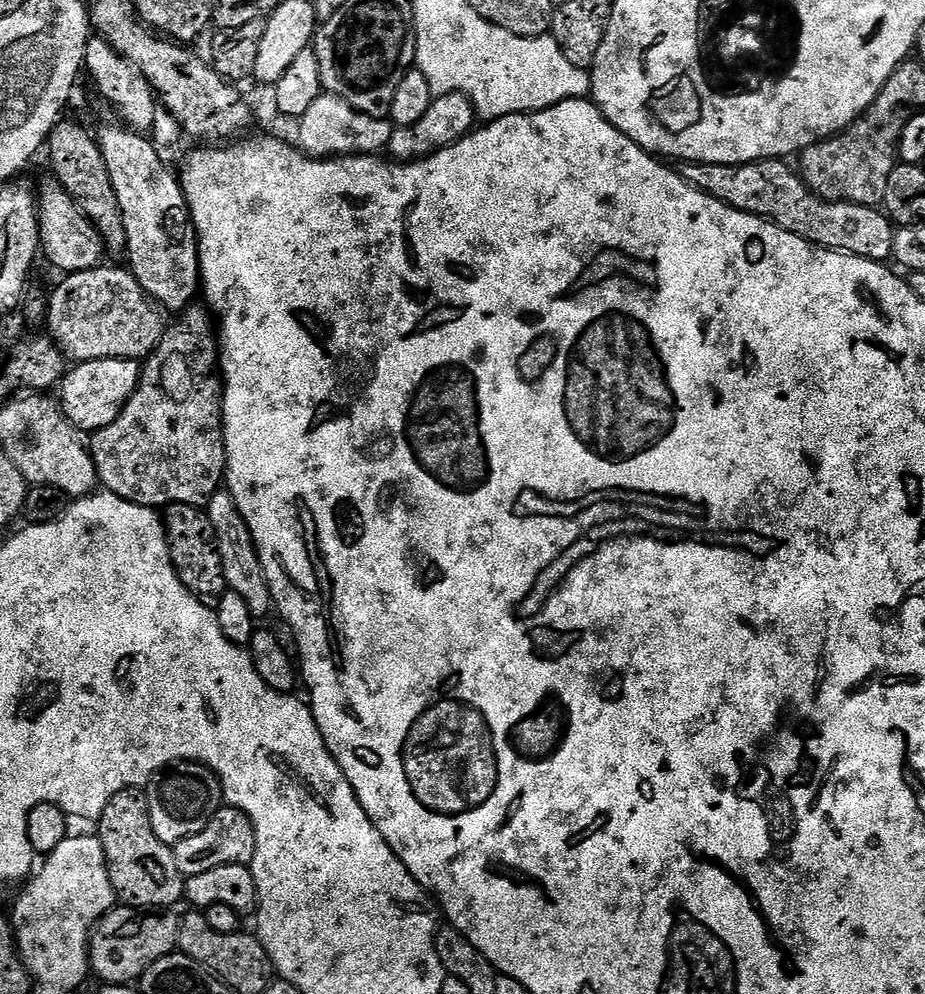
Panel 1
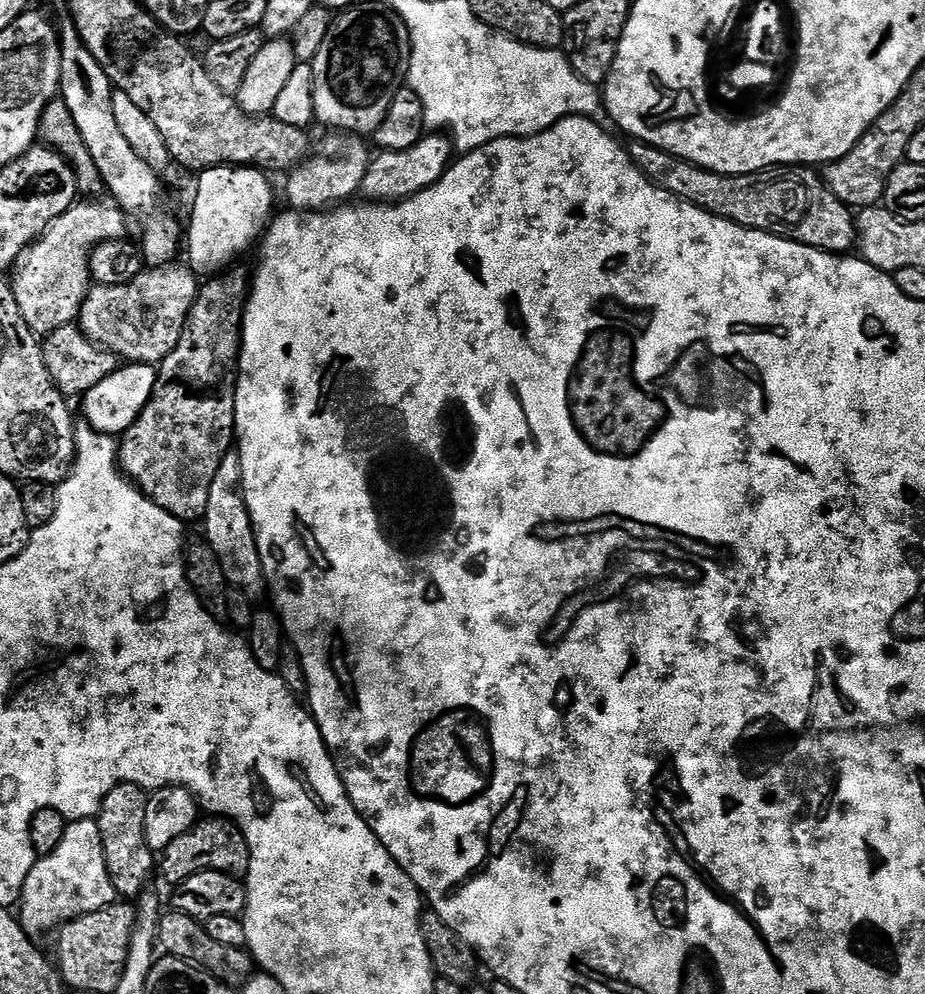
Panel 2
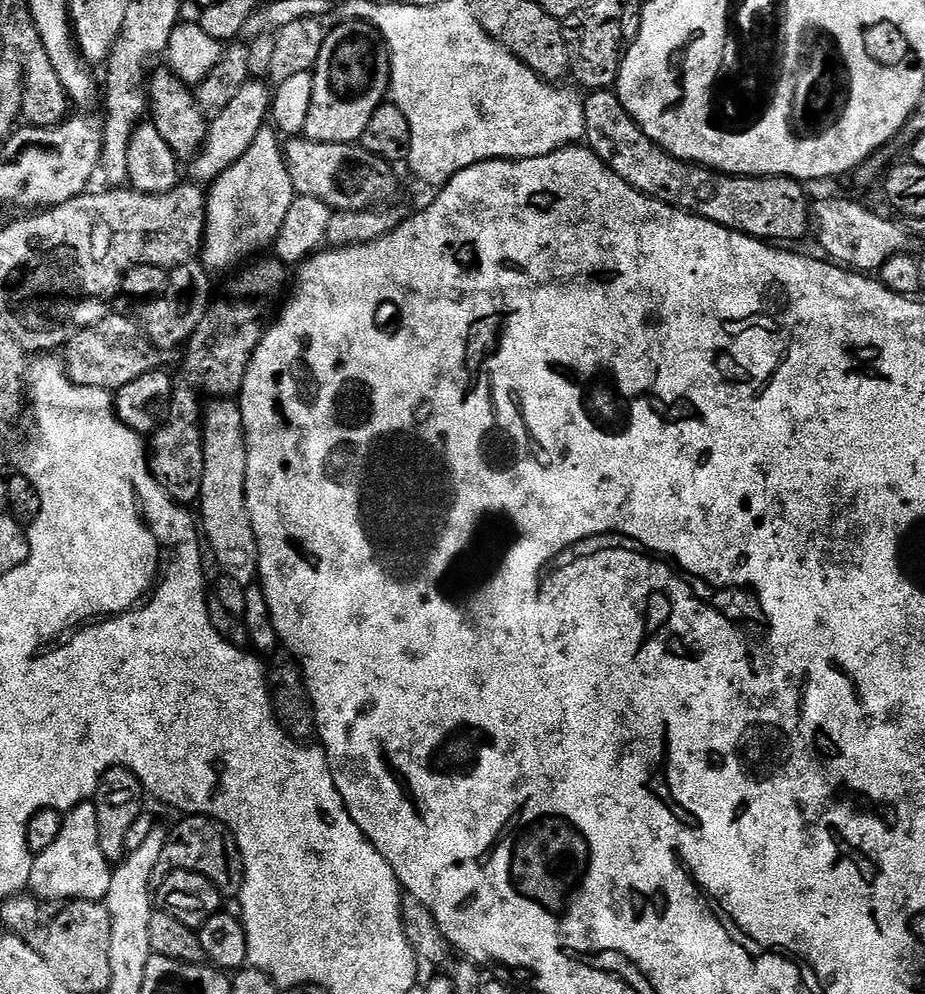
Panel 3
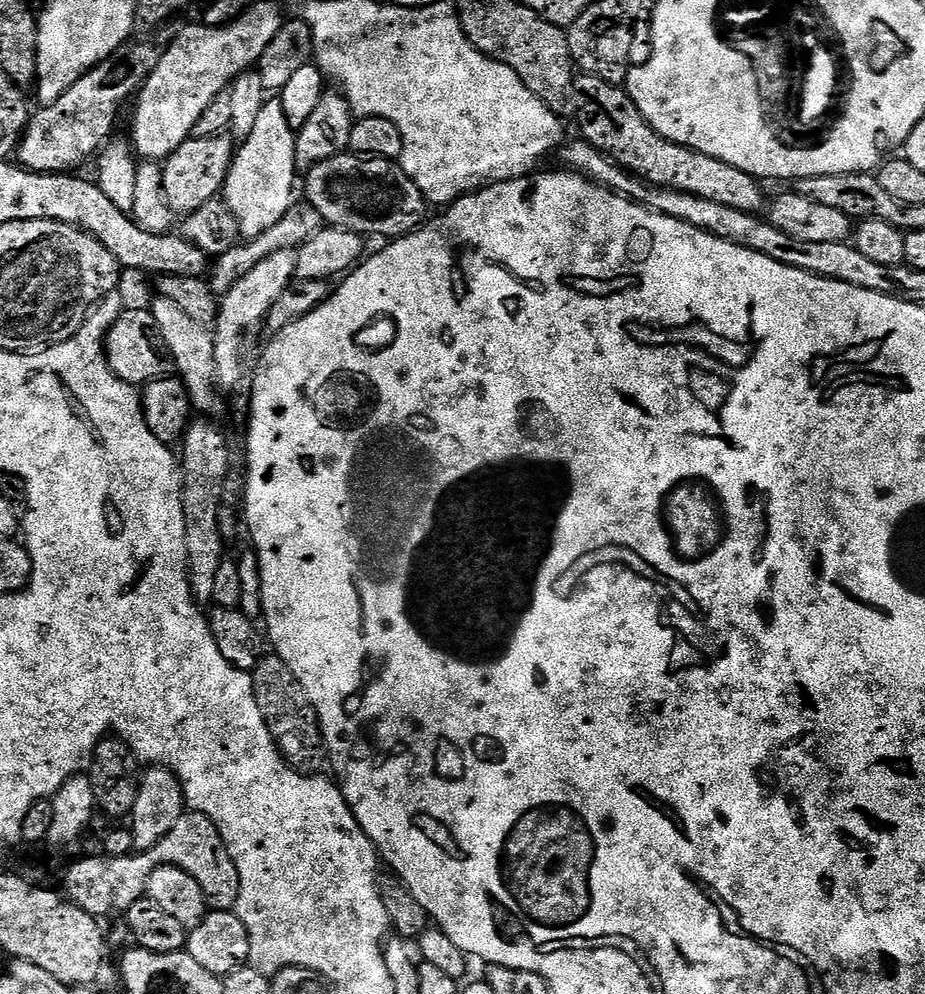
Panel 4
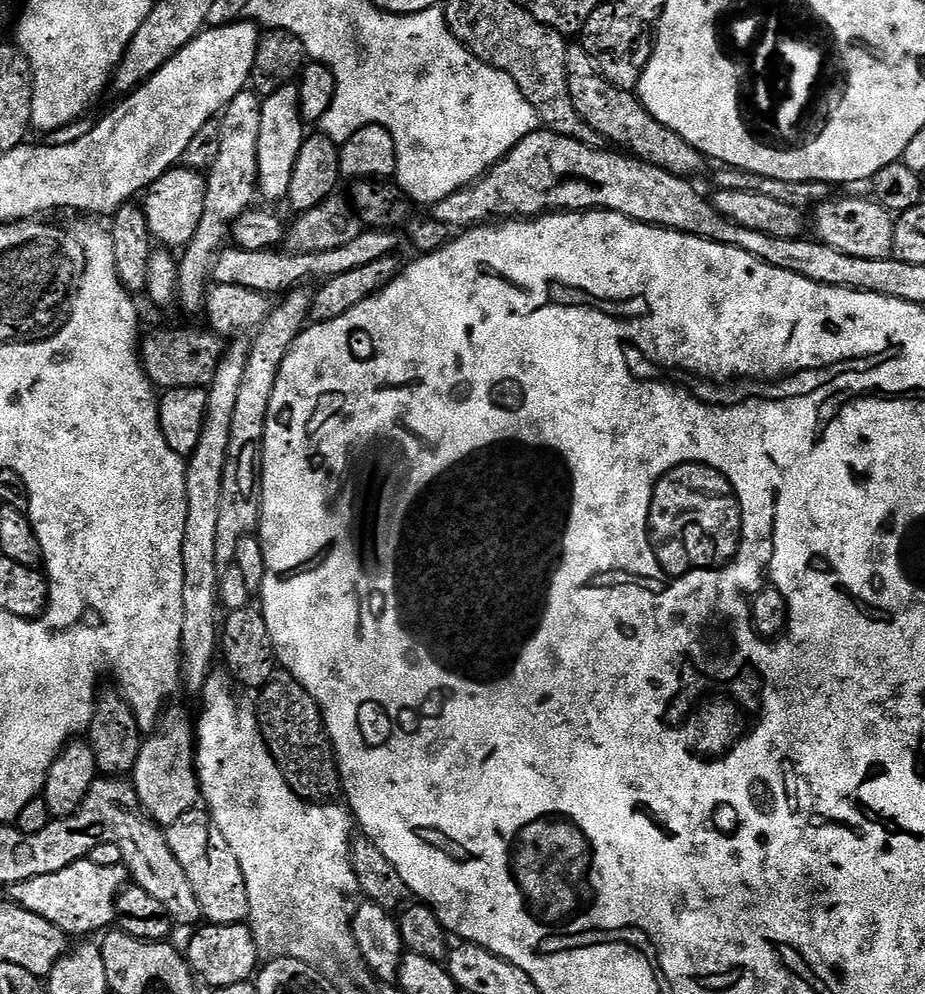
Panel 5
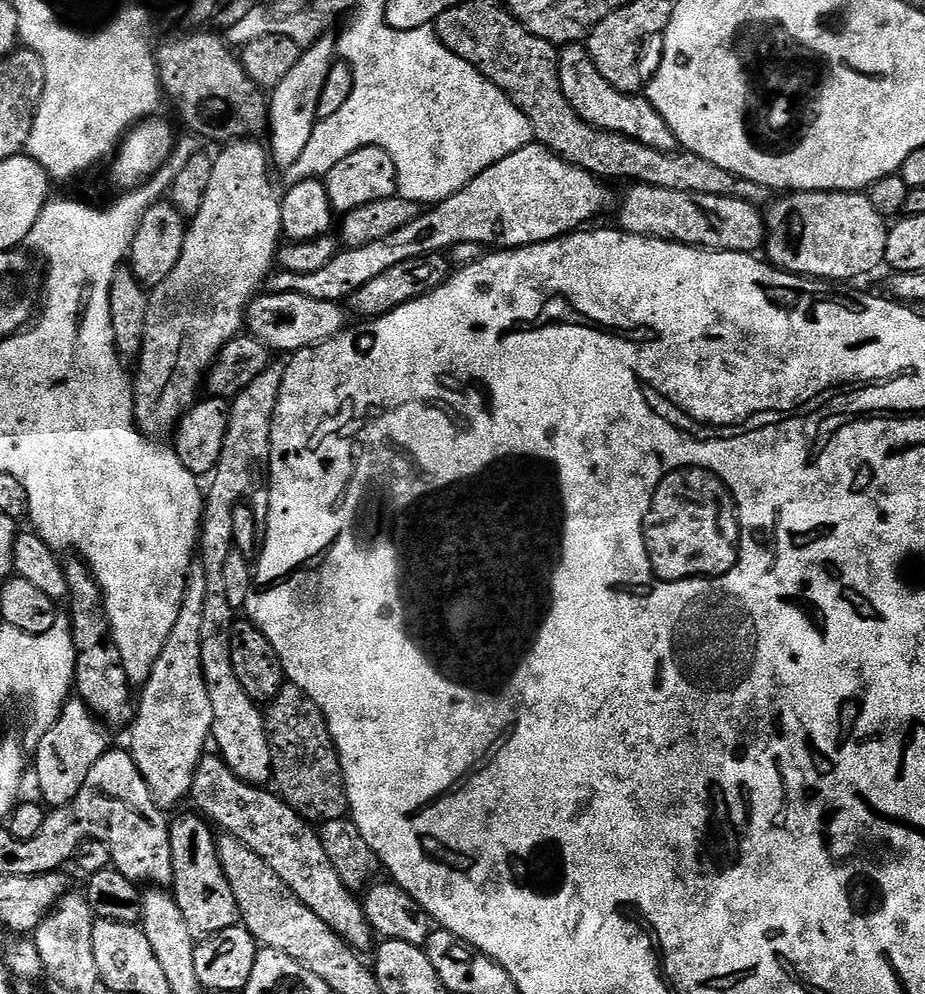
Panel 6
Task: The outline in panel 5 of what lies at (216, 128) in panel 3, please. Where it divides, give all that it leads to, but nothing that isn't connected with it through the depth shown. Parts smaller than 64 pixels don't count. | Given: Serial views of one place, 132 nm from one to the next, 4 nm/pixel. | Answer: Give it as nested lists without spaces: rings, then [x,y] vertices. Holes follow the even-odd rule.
[[[177,166],[162,174],[162,178],[155,180],[146,189],[142,196],[142,207],[150,226],[150,234],[157,245],[168,250],[183,250],[188,247],[198,230],[198,222],[202,222],[207,185],[208,181],[201,173]]]

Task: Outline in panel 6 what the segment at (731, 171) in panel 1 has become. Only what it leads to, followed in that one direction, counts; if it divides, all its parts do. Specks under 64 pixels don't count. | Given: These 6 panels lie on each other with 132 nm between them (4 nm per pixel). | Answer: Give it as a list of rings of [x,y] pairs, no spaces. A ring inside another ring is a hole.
[[[583,43],[563,45],[559,53],[558,78],[562,86],[562,94],[566,94],[566,102],[570,102],[570,106],[579,114],[581,120],[602,132],[613,132],[642,142],[642,146],[654,146],[663,152],[677,151],[676,135],[656,113],[656,107],[643,95],[614,90],[614,86],[610,86],[610,82],[606,82],[606,78],[598,74]]]

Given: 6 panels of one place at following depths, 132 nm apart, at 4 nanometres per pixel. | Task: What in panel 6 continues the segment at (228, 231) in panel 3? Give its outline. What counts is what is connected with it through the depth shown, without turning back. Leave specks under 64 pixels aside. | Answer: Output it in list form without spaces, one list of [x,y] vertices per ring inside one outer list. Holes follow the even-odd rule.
[[[325,34],[309,43],[307,47],[301,51],[298,62],[294,65],[294,70],[290,70],[290,74],[286,74],[286,78],[282,78],[282,82],[278,82],[278,86],[271,89],[270,107],[268,110],[268,130],[267,139],[272,139],[272,148],[270,144],[270,156],[280,170],[286,170],[291,164],[296,162],[298,158],[302,158],[302,150],[306,150],[306,142],[310,142],[310,134],[314,134],[317,126],[318,114],[318,98],[322,96],[322,86],[326,84],[326,74],[330,74],[334,63],[334,57],[337,55],[336,40],[331,35]]]

